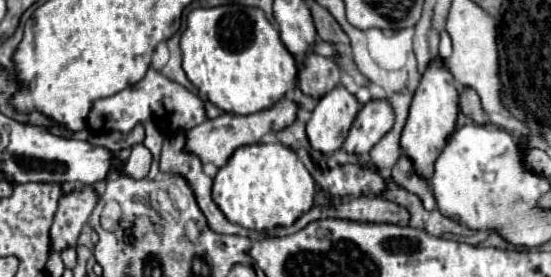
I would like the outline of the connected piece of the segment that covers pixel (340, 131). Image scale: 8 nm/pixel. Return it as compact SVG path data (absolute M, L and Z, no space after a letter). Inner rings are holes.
M337 85L323 95L307 121L307 137L311 147L321 153L337 151L343 145L357 111L357 97L343 85Z

